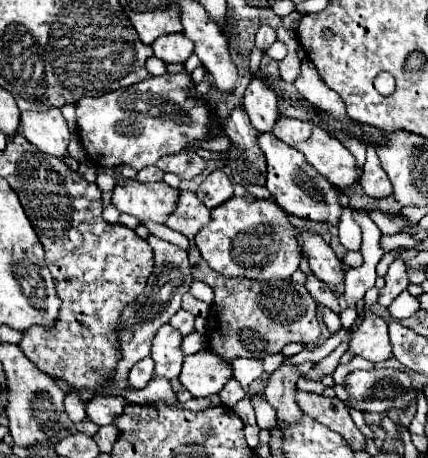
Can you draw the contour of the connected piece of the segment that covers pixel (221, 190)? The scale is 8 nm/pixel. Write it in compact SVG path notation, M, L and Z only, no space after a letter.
M216 168L214 172L210 172L206 176L206 180L200 184L200 188L196 190L198 198L208 206L208 208L216 208L218 204L226 202L228 198L232 198L232 182L226 176L224 170Z

